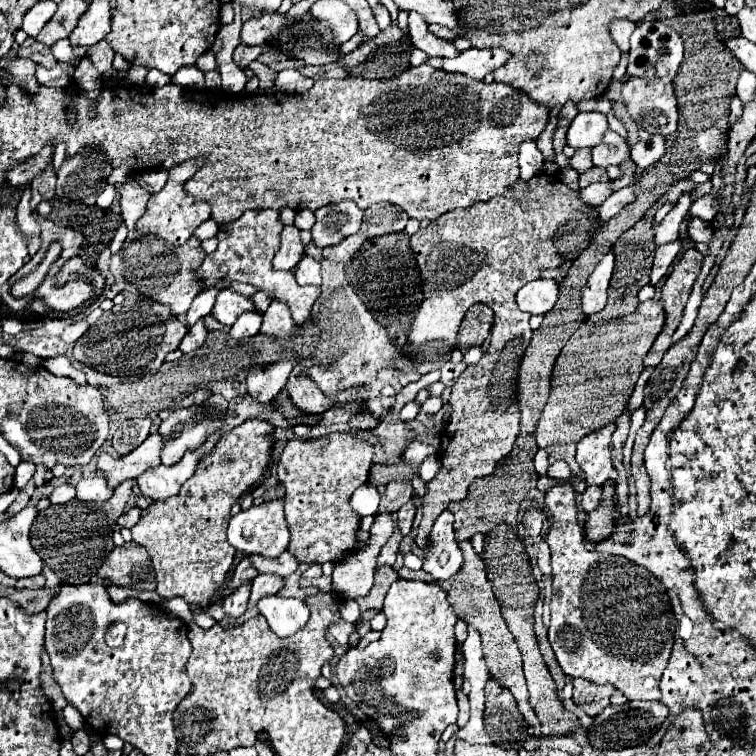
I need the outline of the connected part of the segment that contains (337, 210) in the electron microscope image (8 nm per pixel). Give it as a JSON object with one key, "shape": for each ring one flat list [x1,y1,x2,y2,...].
{"shape":[[351,200,327,204,319,208,315,214,317,222,311,228,311,232,313,232,313,242,319,248,337,246,343,238,355,234,363,222,363,210]]}

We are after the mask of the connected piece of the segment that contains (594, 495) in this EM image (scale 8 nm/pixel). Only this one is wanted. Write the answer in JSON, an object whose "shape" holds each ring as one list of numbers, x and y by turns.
{"shape":[[587,486,587,490,583,492,583,500,581,500,581,506,585,512,591,512,599,506,601,502,601,488,599,486]]}

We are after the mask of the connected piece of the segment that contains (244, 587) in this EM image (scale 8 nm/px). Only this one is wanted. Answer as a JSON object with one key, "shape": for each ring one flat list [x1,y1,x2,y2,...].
{"shape":[[243,582,239,588,235,588,225,600,223,600,223,610,229,618,239,618,241,614,247,612,247,600,251,594,251,582]]}

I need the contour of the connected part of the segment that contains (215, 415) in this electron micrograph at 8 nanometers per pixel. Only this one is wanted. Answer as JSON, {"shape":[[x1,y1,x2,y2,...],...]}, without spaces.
{"shape":[[213,394,213,398,209,398,205,406,197,406,197,410,171,412,171,416,159,426,159,432,165,438,161,462,165,466,173,466,183,458,187,448,205,442,205,434,221,426,221,418,225,418,227,404,229,402,221,394]]}

